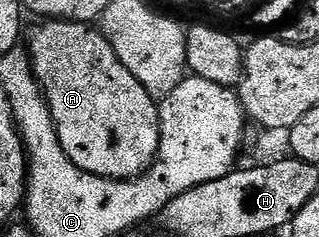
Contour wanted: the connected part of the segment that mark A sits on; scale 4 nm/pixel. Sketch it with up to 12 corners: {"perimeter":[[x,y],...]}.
{"perimeter":[[48,19],[32,76],[62,151],[96,177],[148,172],[158,101],[99,28]]}

